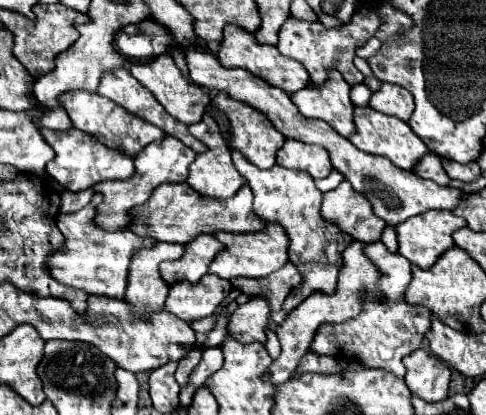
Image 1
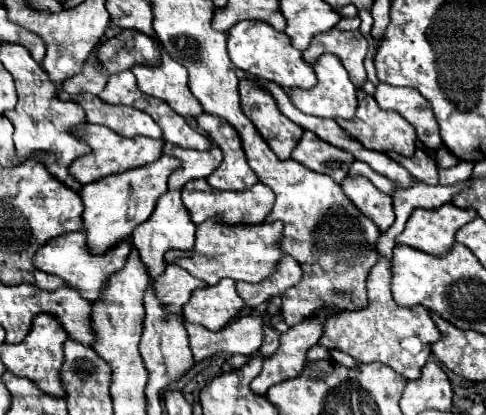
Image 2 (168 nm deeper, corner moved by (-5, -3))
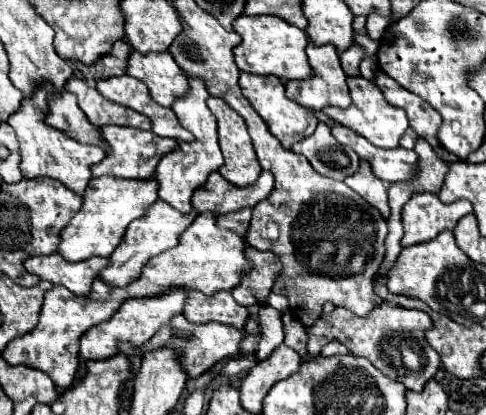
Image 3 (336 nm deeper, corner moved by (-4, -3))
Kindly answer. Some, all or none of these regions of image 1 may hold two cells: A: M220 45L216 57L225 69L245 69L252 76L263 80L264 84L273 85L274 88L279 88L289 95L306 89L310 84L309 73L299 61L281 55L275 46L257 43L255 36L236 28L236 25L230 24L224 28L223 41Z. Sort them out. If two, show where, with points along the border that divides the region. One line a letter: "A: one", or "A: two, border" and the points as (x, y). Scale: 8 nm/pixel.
A: one

